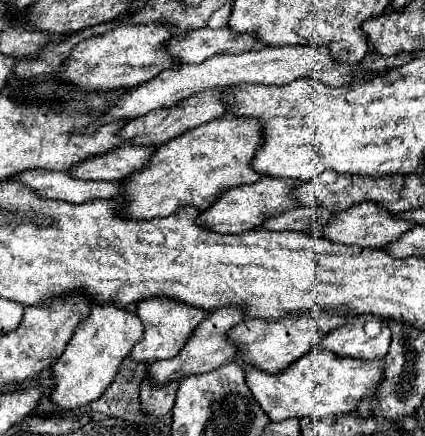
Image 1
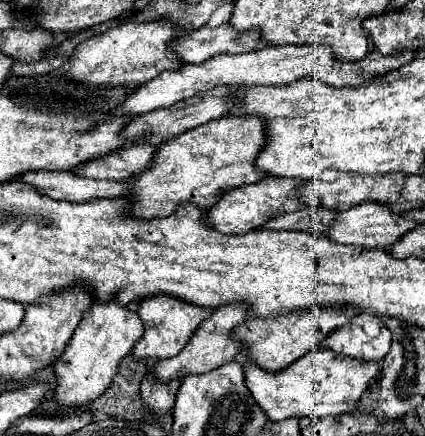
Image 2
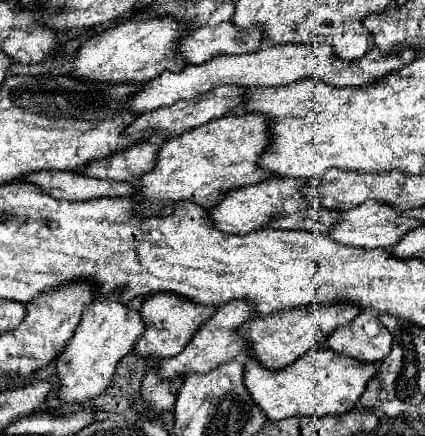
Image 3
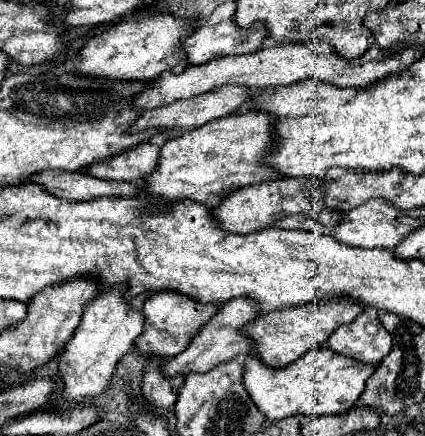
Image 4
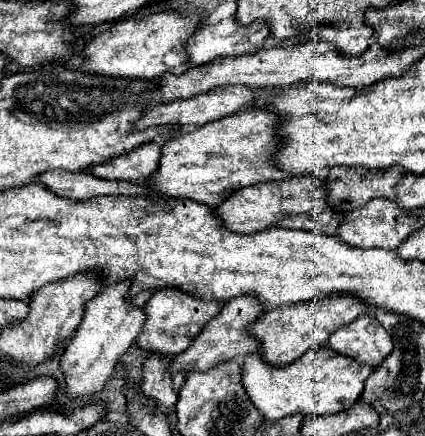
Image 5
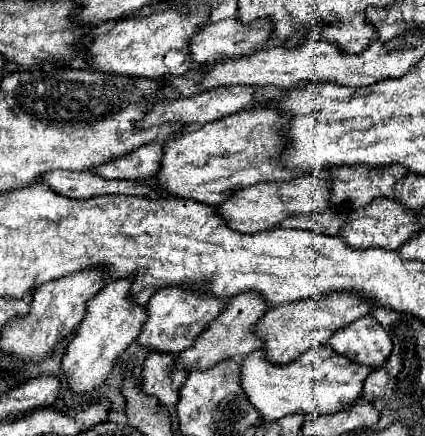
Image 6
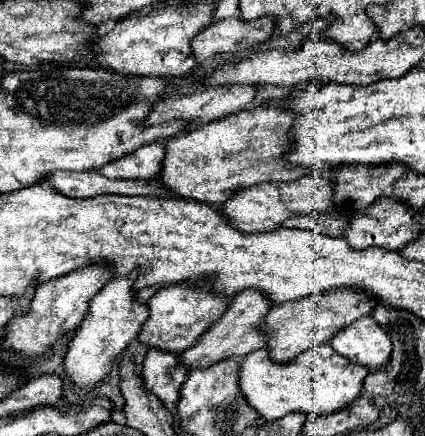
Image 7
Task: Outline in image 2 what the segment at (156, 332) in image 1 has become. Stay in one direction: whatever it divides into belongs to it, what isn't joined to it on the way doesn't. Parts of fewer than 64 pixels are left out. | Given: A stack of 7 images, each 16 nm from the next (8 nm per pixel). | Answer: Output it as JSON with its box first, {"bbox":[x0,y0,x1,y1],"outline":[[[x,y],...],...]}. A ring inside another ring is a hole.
{"bbox":[132,294,214,362],"outline":[[[168,294],[166,296],[150,296],[150,298],[142,300],[138,314],[140,314],[146,330],[144,330],[144,336],[136,342],[132,354],[146,362],[156,362],[156,360],[176,356],[188,344],[188,340],[192,338],[196,328],[212,316],[212,312],[214,312],[212,308],[196,306],[196,304],[190,304],[176,296],[168,296]]]}

